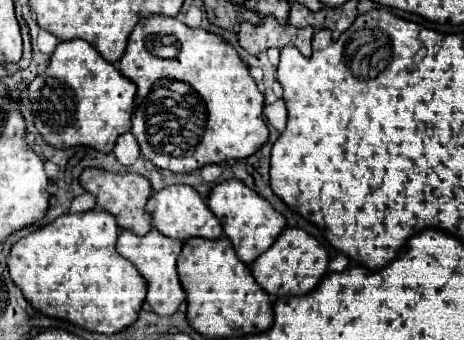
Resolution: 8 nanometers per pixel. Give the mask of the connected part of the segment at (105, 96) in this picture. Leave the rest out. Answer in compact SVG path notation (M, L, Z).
M72 39L56 47L44 75L28 85L34 125L44 143L52 147L92 147L100 153L112 153L120 135L130 131L130 115L134 109L136 85L122 73L100 59L90 43Z

